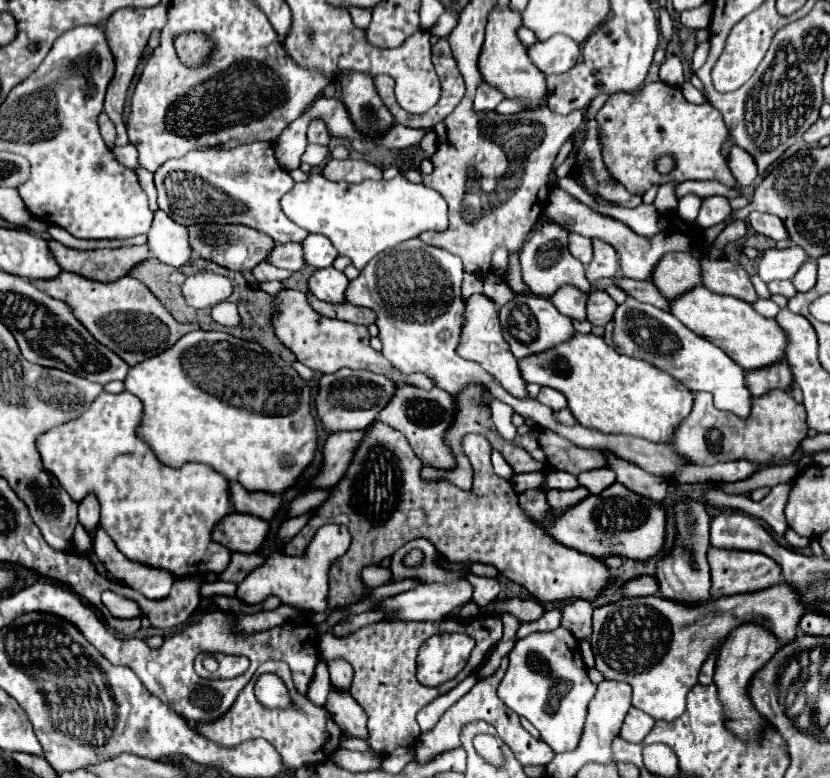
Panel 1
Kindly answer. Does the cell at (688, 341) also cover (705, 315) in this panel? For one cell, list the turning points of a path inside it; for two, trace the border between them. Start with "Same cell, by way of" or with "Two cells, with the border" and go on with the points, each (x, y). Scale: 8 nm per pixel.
Two cells, with the border (671, 312), (692, 332), (707, 338), (710, 342), (716, 344), (718, 348), (721, 348), (747, 373)

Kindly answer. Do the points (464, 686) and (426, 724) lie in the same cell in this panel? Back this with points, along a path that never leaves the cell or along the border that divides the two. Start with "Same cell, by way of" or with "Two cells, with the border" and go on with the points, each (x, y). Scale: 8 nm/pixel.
Same cell, by way of (442, 703)

